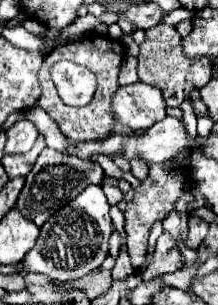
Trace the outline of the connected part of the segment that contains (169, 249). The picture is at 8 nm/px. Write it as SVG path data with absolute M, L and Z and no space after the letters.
M162 234L156 242L156 248L154 248L154 256L152 256L152 262L140 272L142 280L152 280L152 278L158 278L160 274L166 274L166 272L174 272L178 268L178 260L180 260L182 252L178 250L176 244L172 244L170 240L170 234Z

